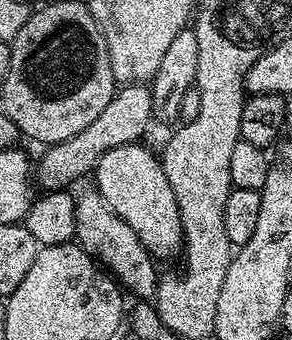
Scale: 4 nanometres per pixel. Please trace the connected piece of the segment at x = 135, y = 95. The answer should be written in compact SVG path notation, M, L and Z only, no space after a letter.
M124 84L117 89L116 94L106 104L106 112L97 116L94 124L78 136L70 136L70 140L53 142L48 150L34 166L34 178L37 183L44 185L45 191L68 190L72 188L79 178L84 178L95 171L96 165L102 160L106 152L110 152L119 146L130 146L141 141L144 129L154 122L152 108L152 87L148 84Z

